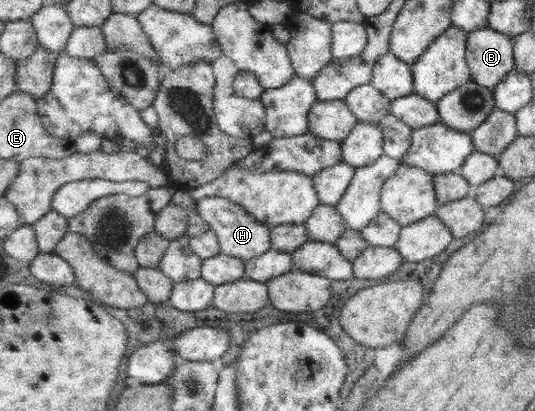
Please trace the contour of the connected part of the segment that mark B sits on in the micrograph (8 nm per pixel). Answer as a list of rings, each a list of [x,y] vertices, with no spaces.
[[[489,26],[469,33],[467,62],[473,71],[473,81],[494,89],[505,77],[516,69],[514,38],[502,34]]]

